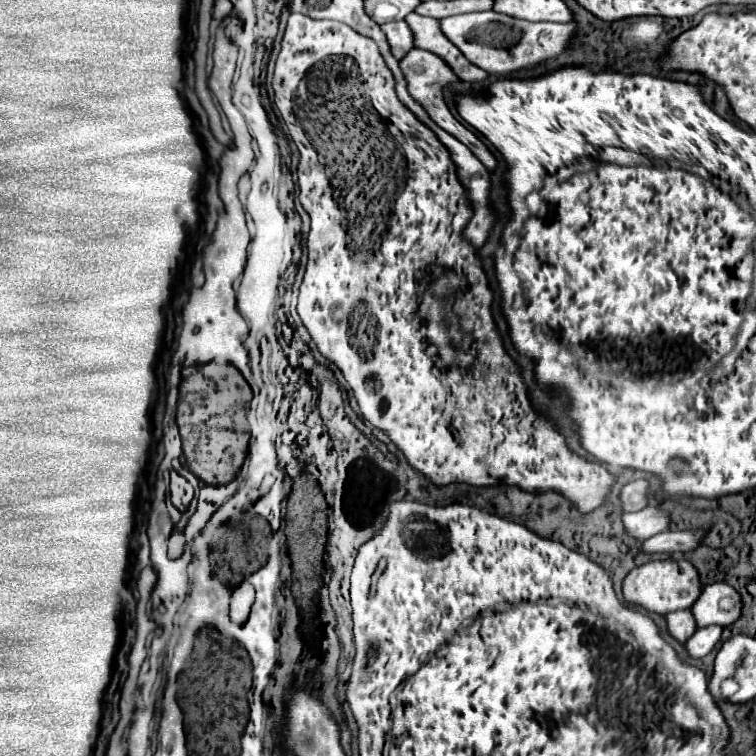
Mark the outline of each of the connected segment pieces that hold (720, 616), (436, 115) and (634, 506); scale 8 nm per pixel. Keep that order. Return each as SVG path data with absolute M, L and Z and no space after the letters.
M713 583L713 585L705 585L701 589L699 599L691 607L697 627L707 627L707 625L725 627L735 621L735 619L727 619L727 613L719 611L719 599L723 599L723 597L731 597L731 599L739 601L739 593L733 587L729 587L727 583Z
M411 49L411 51L399 61L399 67L401 67L401 71L403 71L405 79L407 79L407 91L409 91L409 95L411 95L417 103L423 105L423 109L425 109L427 115L429 115L429 119L431 119L433 123L437 123L441 129L445 129L447 133L451 133L453 137L457 137L463 145L467 145L467 147L471 149L471 153L473 153L487 169L495 169L495 167L499 165L499 159L491 153L491 149L485 145L485 141L483 141L481 137L477 137L469 127L465 127L461 121L457 121L457 117L453 115L453 111L451 111L451 109L445 105L445 101L443 101L443 93L441 93L443 85L457 81L457 77L455 77L453 71L443 63L443 59L437 57L437 55L433 55L433 53L423 51L423 49Z
M639 479L639 481L627 483L621 489L619 499L621 499L623 511L639 511L639 509L647 507L647 481Z

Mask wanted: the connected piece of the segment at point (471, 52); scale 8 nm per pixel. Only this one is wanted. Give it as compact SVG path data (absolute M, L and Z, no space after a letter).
M495 11L445 17L439 19L439 27L473 65L493 75L509 75L519 69L531 69L551 55L561 55L575 33L575 25L571 23L531 23Z

